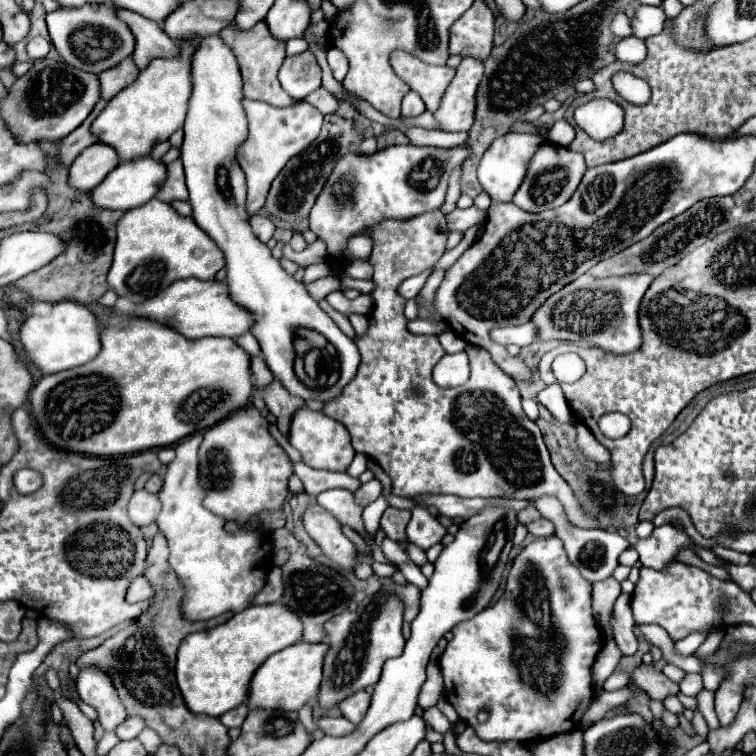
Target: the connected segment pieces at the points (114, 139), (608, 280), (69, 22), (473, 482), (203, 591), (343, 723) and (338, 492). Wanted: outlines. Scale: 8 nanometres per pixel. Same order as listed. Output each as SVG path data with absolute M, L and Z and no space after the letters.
M196 41L180 43L180 59L154 59L144 71L140 71L132 85L108 101L106 109L92 123L92 133L96 135L98 143L108 143L114 147L122 161L132 161L138 157L148 157L156 143L168 141L168 137L184 125L188 109L186 103L192 91L188 65L194 45Z
M590 273L580 275L576 281L562 287L558 293L550 295L532 323L536 327L538 341L566 339L566 341L586 341L602 347L610 353L630 353L640 347L642 335L638 325L638 305L646 289L652 283L652 275L624 275L624 277L604 277L596 279Z
M86 3L84 7L58 7L46 17L50 39L66 63L88 73L102 73L116 67L132 55L136 39L128 25L116 19L116 9L110 3Z
M440 209L436 211L428 211L424 215L416 215L412 219L406 219L406 221L396 221L396 219L386 219L386 221L380 221L376 225L370 227L370 231L366 231L370 237L372 237L372 253L370 253L370 265L374 267L374 291L372 291L372 297L374 297L374 309L368 317L368 331L360 337L354 337L354 343L362 355L362 361L360 361L360 367L358 367L358 373L356 377L344 387L344 391L336 397L336 399L330 399L326 405L324 405L324 413L332 419L338 419L340 423L344 423L344 427L350 431L352 435L352 445L358 453L366 453L370 459L374 459L384 471L386 475L392 479L392 493L398 495L398 497L412 497L412 495L440 495L440 493L460 493L460 497L512 497L512 499L526 499L526 501L536 501L544 495L550 495L550 497L556 497L560 499L560 503L564 505L564 511L568 515L568 521L576 527L584 527L584 529L600 529L600 523L596 523L596 519L592 519L590 515L584 515L584 511L580 511L580 503L576 503L576 495L574 491L568 487L568 483L564 483L564 479L558 475L558 471L554 469L554 465L550 463L550 455L548 455L548 449L542 441L542 433L538 429L538 425L534 421L530 421L524 411L522 411L522 397L520 397L520 391L516 387L516 381L510 377L510 375L504 375L504 371L500 371L500 367L496 367L496 363L492 363L492 357L488 355L488 351L484 351L482 347L472 347L472 345L466 345L466 353L470 357L470 369L472 369L472 375L468 379L466 385L462 387L454 387L454 389L442 389L438 387L434 381L432 381L432 367L438 363L438 359L444 355L444 349L438 341L436 335L414 335L406 329L406 317L404 317L404 303L406 299L400 297L396 293L396 287L412 277L412 275L418 275L426 269L430 269L446 251L446 239L448 239L448 227L446 227L446 217Z
M194 433L176 445L176 459L168 465L164 487L158 493L158 497L162 501L162 511L156 519L156 525L168 539L170 565L186 587L186 595L182 601L184 615L188 619L204 621L204 619L222 615L224 611L238 613L248 607L248 603L254 599L256 591L260 591L264 587L266 575L272 567L272 545L270 545L268 537L260 531L240 529L238 533L226 533L224 519L214 515L212 511L208 511L202 505L204 491L198 485L198 447L200 447L200 443L202 443L202 433Z
M322 717L318 723L316 723L326 735L332 735L332 737L342 737L342 735L350 735L356 725L350 723L348 719L344 717Z
M328 489L318 495L318 505L330 511L342 525L352 527L358 535L362 535L366 541L374 541L374 535L370 535L362 525L362 507L356 507L354 495L348 489Z

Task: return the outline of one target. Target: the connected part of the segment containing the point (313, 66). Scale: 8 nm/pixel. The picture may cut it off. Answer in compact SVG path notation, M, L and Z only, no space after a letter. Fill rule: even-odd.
M304 51L300 55L286 57L284 65L280 67L278 79L294 101L302 101L320 87L320 75L322 73L316 57L310 51Z

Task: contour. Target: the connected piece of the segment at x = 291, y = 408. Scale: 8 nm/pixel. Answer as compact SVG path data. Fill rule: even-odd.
M274 379L270 385L266 385L262 389L262 397L264 397L270 413L274 413L278 417L280 433L288 437L288 423L290 423L294 411L304 405L304 399L298 399L296 395L288 395L288 391L284 391L284 385L280 385L278 379Z

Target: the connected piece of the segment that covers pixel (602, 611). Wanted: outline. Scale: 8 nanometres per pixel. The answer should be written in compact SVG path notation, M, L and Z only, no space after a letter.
M608 577L600 583L594 583L592 587L592 613L594 613L594 623L604 635L606 641L614 639L610 617L612 617L612 607L620 595L620 583L614 577Z

